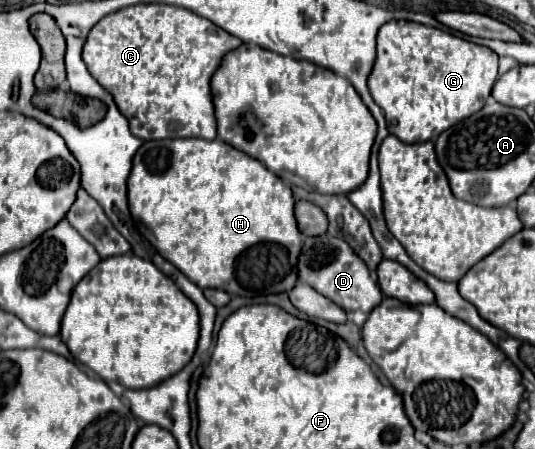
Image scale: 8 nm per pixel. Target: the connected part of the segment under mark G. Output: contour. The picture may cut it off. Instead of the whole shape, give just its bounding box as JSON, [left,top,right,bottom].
[368,20,498,142]

